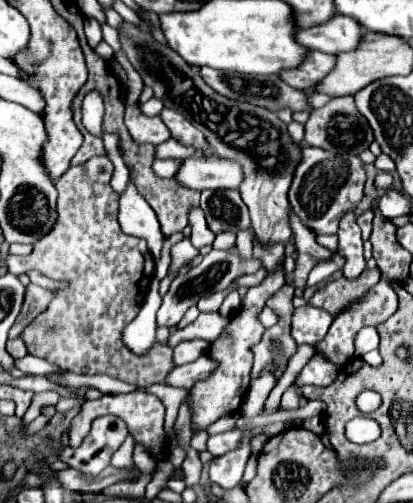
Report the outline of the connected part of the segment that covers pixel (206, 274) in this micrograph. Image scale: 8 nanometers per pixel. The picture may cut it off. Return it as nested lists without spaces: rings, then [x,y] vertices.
[[[236,248],[228,250],[228,252],[220,252],[220,250],[212,250],[210,254],[206,254],[202,258],[202,262],[198,266],[194,266],[186,276],[176,276],[168,288],[168,292],[162,296],[162,306],[158,310],[158,326],[174,326],[182,320],[182,316],[186,314],[186,310],[190,306],[196,306],[196,302],[204,296],[210,296],[214,292],[226,290],[238,276],[242,274],[252,274],[260,268],[260,262],[256,258],[242,262],[238,258]]]

